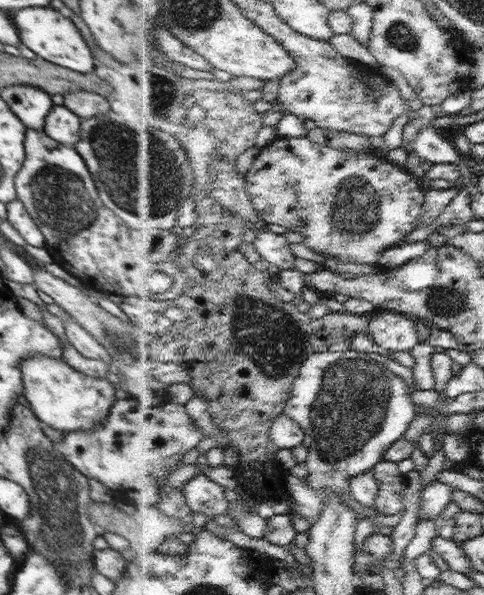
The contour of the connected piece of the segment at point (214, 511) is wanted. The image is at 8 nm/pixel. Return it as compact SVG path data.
M199 473L181 486L192 511L203 513L210 520L214 520L218 514L229 514L233 506L226 496L226 488L214 482L208 474Z

